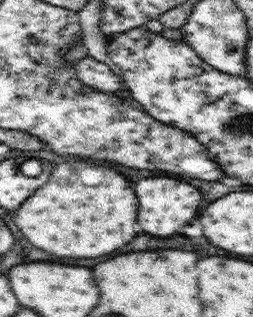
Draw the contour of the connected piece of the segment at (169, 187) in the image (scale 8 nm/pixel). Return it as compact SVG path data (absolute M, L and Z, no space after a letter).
M143 178L137 182L135 192L139 200L139 224L147 234L153 236L171 236L181 226L189 224L189 220L193 220L203 200L201 192L195 186L179 182L175 178Z

